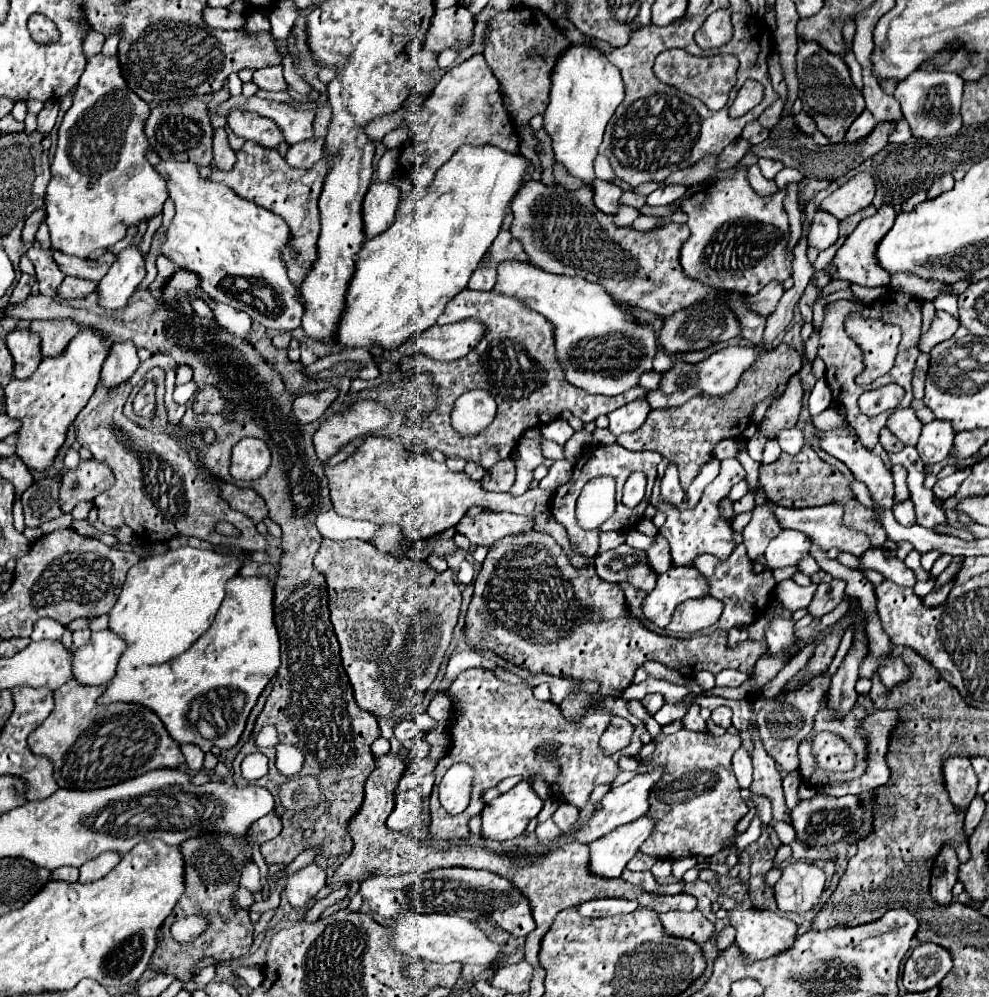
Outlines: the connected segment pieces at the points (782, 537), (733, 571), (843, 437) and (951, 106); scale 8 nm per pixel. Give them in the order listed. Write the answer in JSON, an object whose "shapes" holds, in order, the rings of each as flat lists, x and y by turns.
{"shapes":[[[783,529,765,549,767,565,771,569,797,565,803,557,809,555,809,547,811,539,807,539,807,535,793,529]],[[737,545,735,551,731,551,731,555,723,559,723,563,719,563,715,555,699,555,699,559,695,559,695,567,703,571,703,575,709,579,709,595,721,599,725,605,723,615,719,619,719,631,727,633,733,627,751,625,773,601,773,589,777,585,775,577,771,571,757,573,753,569,753,561,747,557,745,545]],[[847,425,847,429,833,431,831,435,829,435,829,433,823,433,823,435,821,435,821,449,825,449,829,455,833,455,833,457,837,457,839,461,843,461,843,463,851,469,851,473,869,487,871,497,873,497,873,505,875,505,875,507,873,507,875,513,883,513,883,511,887,511,887,509,893,509,893,505,895,505,895,491,893,491,893,487,895,487,895,485,893,485,891,471,885,467,885,463,881,461,881,457,877,457,873,451,867,451,867,449,861,445,861,441,857,439,855,431,853,431,849,425]],[[913,71,907,79,903,79,895,89,895,99,901,105,903,117,909,121,911,131,917,139,935,139,955,135,959,131,961,115,961,95,963,95,963,79,957,73,947,71]]]}

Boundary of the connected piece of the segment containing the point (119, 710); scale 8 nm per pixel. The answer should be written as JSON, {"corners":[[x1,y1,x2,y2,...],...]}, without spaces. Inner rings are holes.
{"corners":[[71,679,53,691,55,709,27,739,31,751,47,755,53,761,55,781,59,787,109,787,151,769,179,767,185,763,179,743,171,739,167,727,163,727,163,721,155,715,155,711,139,703,99,705,99,695,103,695,103,687,83,687]]}

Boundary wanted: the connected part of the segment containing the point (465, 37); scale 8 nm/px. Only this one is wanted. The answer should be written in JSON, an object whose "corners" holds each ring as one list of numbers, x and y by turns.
{"corners":[[453,5,449,9,435,11,423,48,435,54,445,49,463,51,473,41,473,27,475,27,473,15,463,5]]}

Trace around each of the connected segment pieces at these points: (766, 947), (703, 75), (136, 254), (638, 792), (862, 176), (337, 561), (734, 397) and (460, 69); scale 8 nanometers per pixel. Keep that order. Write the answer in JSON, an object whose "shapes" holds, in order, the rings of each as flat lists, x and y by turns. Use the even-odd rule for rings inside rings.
{"shapes":[[[737,909,731,911,729,923,735,927,735,945,747,961,767,959,791,947,797,937,797,925,771,909]],[[671,49,663,51,655,59,655,77,667,85,673,85,697,99,701,99,709,109,719,111,727,103,729,91,735,85,735,71,737,71,739,61,733,55,713,55,713,57,695,57,689,55,683,49]],[[137,235,135,241,117,253,115,263,109,267,107,275,99,281,99,295,101,305,105,309,119,309,125,307,131,293,139,287,145,279,145,255,139,249,143,235]],[[653,767,651,773,641,773,641,775,635,775,631,781,619,785,619,787,613,787,607,791,607,795,601,799,601,811,595,811,593,817,589,819,589,823,581,825,577,831,575,831,575,837,579,843,591,843,599,837,603,837,605,833,613,831,615,827,623,825,623,823,629,823,629,821,635,821,639,819,641,815,645,815,649,811,649,795,651,795,651,787,655,787,655,783,663,777,663,771,665,767]],[[867,171,857,173,847,183,843,183,837,191,823,199,821,209,829,211,837,219,845,219,847,215,857,213,859,209,871,205,875,197,875,179,867,175]],[[323,539,315,557,315,569,321,571,327,581,331,623,341,645,341,659,355,701,361,709,377,717,401,717,403,713,411,713,433,683,459,619,461,591,453,571,447,569,439,573,431,571,425,561,395,559,393,555,377,551,375,545,363,539]],[[787,343,765,351,759,361,743,373,735,391,723,397,695,397,675,409,653,409,647,415,643,427,617,437,617,443,631,451,657,451,679,467,681,485,687,487,699,473,699,469,713,459,713,449,727,437,739,437,751,423,751,413,757,403,771,397,779,385,785,385,791,375,801,369,801,355]],[[481,53,469,57,467,61,455,65,449,69,435,89,429,93,425,101,415,97,406,106,401,107,397,113,385,115,381,119,375,119,367,127,367,135,371,137,385,137,389,131,399,127,403,119,411,121,411,137,409,143,415,147,415,159,413,165,417,165,411,175,415,179,415,187,427,187,437,169,451,159,451,155,465,143,491,143,505,151,517,153,519,151,519,139,513,125,513,119,507,115,507,109,503,107,503,95,499,91,499,81,495,79,491,67,487,67,487,61]]]}

